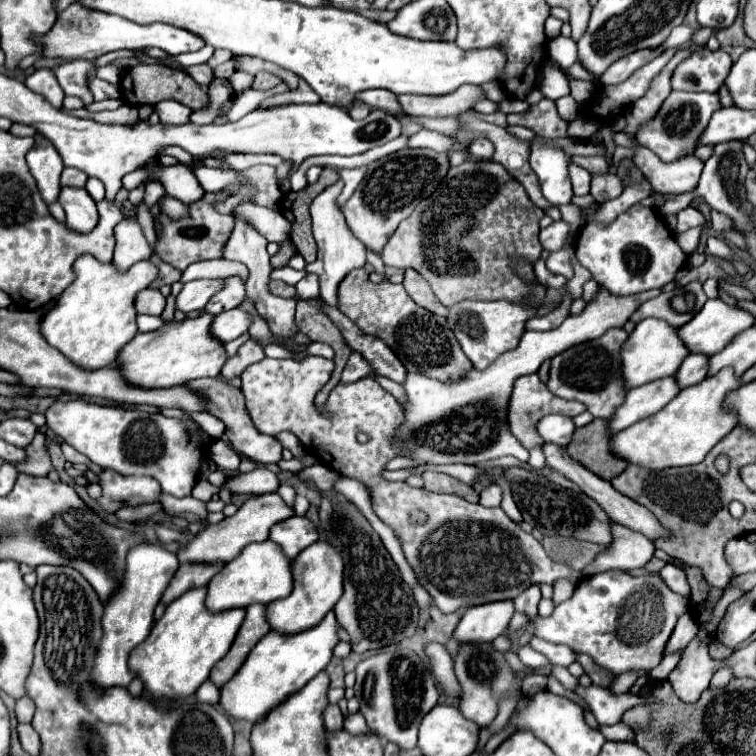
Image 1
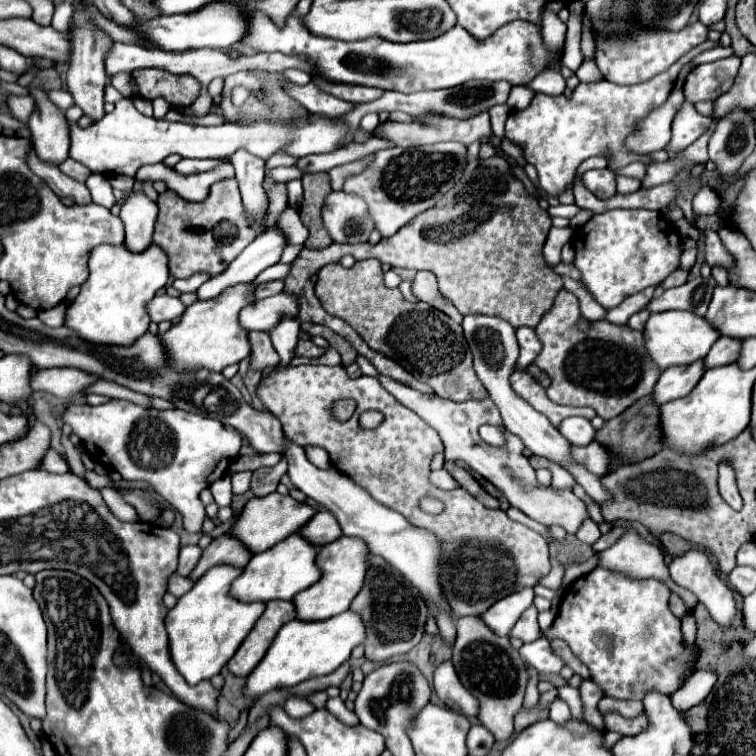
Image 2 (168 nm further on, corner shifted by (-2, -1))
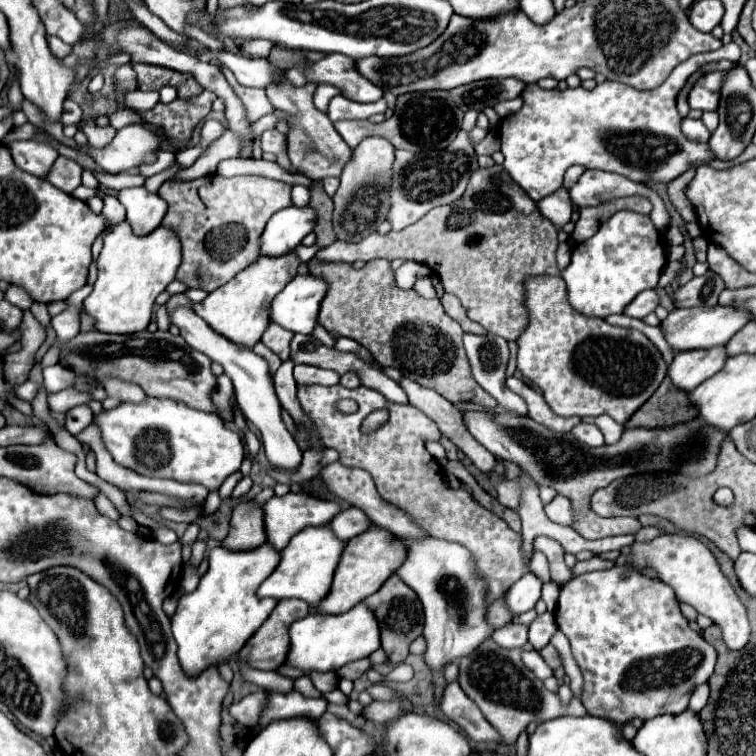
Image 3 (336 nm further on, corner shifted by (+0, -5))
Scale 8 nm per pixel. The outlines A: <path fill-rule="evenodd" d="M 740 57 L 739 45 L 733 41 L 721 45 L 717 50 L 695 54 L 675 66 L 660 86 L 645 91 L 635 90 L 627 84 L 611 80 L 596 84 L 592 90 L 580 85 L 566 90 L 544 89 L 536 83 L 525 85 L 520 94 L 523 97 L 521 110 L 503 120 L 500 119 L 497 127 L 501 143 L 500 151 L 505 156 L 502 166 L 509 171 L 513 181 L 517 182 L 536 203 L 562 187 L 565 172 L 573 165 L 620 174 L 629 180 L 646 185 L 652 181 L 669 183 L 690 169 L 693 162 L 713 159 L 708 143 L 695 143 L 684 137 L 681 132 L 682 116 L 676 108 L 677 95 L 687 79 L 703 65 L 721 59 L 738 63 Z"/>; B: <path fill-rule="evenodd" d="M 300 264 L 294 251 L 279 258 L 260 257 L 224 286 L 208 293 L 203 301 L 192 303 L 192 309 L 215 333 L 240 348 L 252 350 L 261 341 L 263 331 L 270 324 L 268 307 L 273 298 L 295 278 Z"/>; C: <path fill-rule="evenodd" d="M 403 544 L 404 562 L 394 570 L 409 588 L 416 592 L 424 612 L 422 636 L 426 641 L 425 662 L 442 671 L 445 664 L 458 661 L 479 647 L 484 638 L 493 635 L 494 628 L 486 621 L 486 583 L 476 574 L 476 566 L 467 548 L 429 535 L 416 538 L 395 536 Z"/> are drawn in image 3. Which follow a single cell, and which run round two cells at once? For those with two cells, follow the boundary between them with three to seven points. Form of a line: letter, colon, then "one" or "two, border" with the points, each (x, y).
A: one
B: one
C: one

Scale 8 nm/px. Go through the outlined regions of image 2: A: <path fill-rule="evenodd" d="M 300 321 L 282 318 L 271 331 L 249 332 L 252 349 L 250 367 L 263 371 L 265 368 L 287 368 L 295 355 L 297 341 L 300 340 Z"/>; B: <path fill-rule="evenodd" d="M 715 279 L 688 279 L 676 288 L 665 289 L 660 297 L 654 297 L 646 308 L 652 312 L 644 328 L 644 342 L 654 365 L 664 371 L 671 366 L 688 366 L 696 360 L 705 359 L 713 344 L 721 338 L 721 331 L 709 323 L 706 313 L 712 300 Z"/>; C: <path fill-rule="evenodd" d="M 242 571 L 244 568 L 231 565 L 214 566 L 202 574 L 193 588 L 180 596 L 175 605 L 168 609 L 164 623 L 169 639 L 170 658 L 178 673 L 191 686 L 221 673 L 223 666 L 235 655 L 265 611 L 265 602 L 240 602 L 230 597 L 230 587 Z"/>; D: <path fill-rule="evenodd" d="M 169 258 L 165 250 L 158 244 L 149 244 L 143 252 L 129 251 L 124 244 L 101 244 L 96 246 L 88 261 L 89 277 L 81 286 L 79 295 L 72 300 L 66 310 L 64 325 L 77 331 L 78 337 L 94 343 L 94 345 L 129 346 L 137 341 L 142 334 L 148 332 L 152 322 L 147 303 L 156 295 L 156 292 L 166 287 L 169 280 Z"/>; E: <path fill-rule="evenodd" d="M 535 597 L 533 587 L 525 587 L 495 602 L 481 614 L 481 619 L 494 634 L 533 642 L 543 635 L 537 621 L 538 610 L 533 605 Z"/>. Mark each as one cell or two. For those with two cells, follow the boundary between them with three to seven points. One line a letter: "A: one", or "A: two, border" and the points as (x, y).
A: two, border (269, 331), (271, 343), (279, 358), (278, 366)
B: two, border (652, 313), (670, 309), (685, 309), (705, 317)
C: one
D: one
E: two, border (532, 605), (516, 620), (508, 632), (508, 636)

